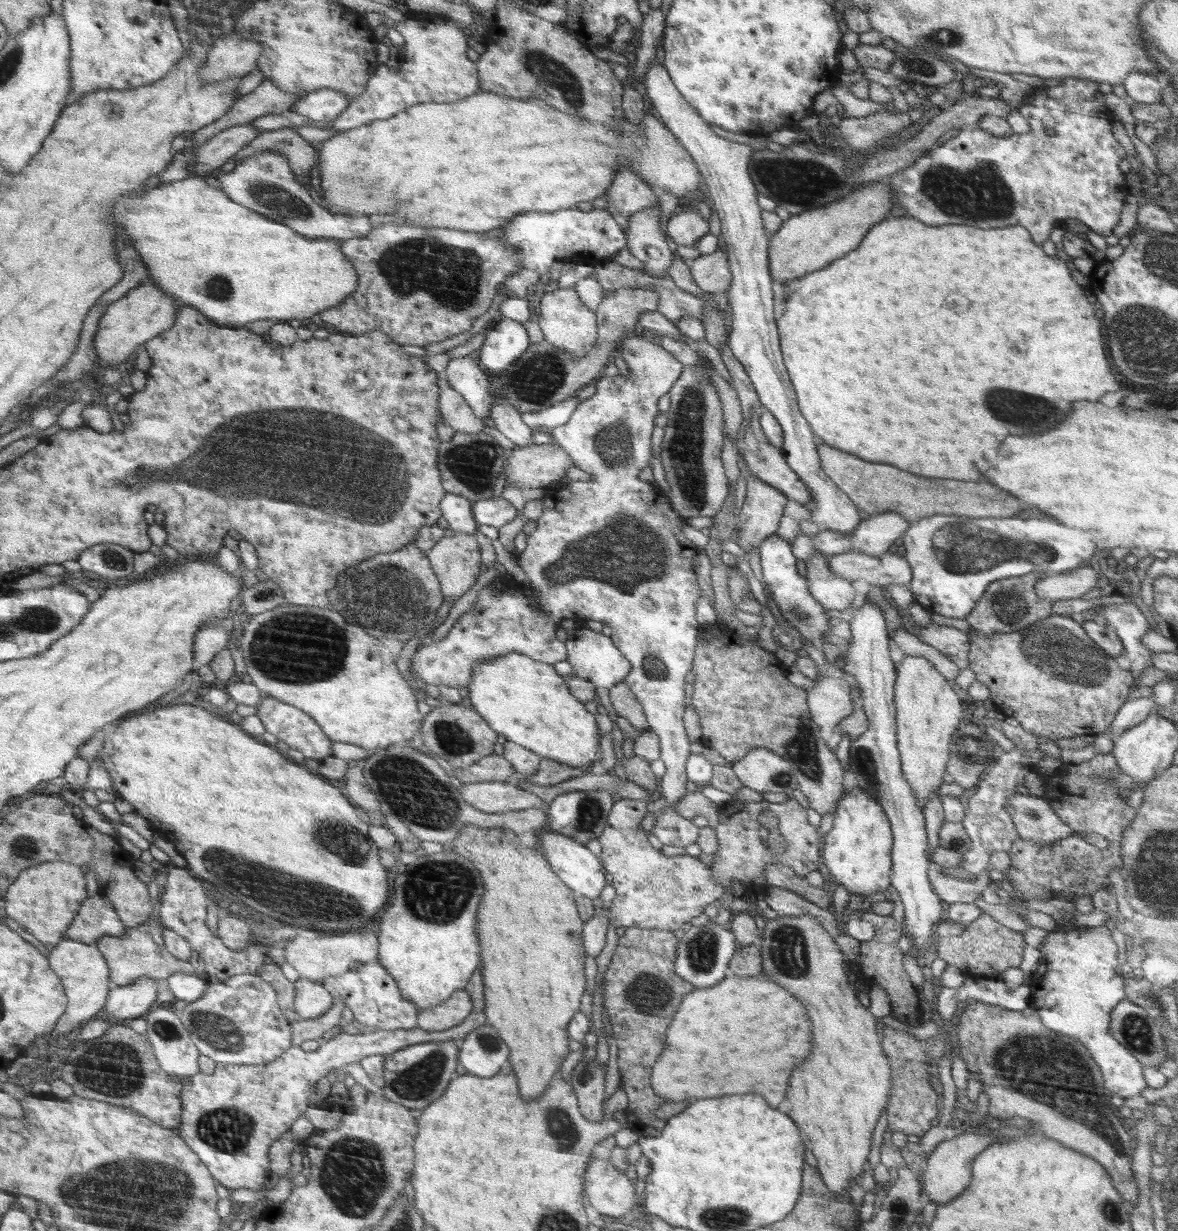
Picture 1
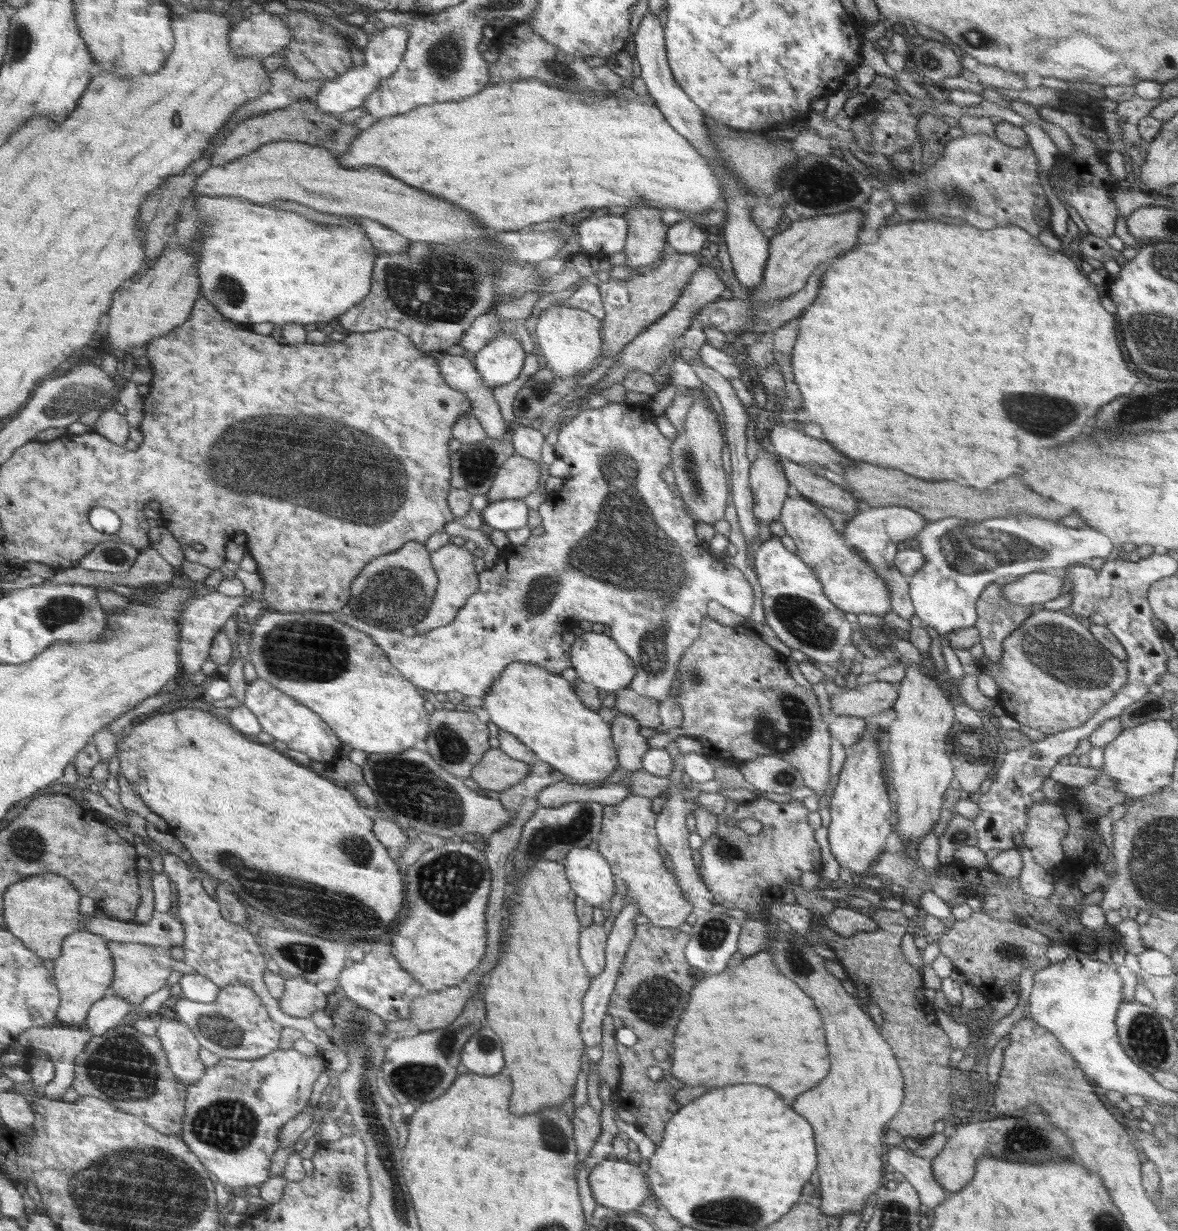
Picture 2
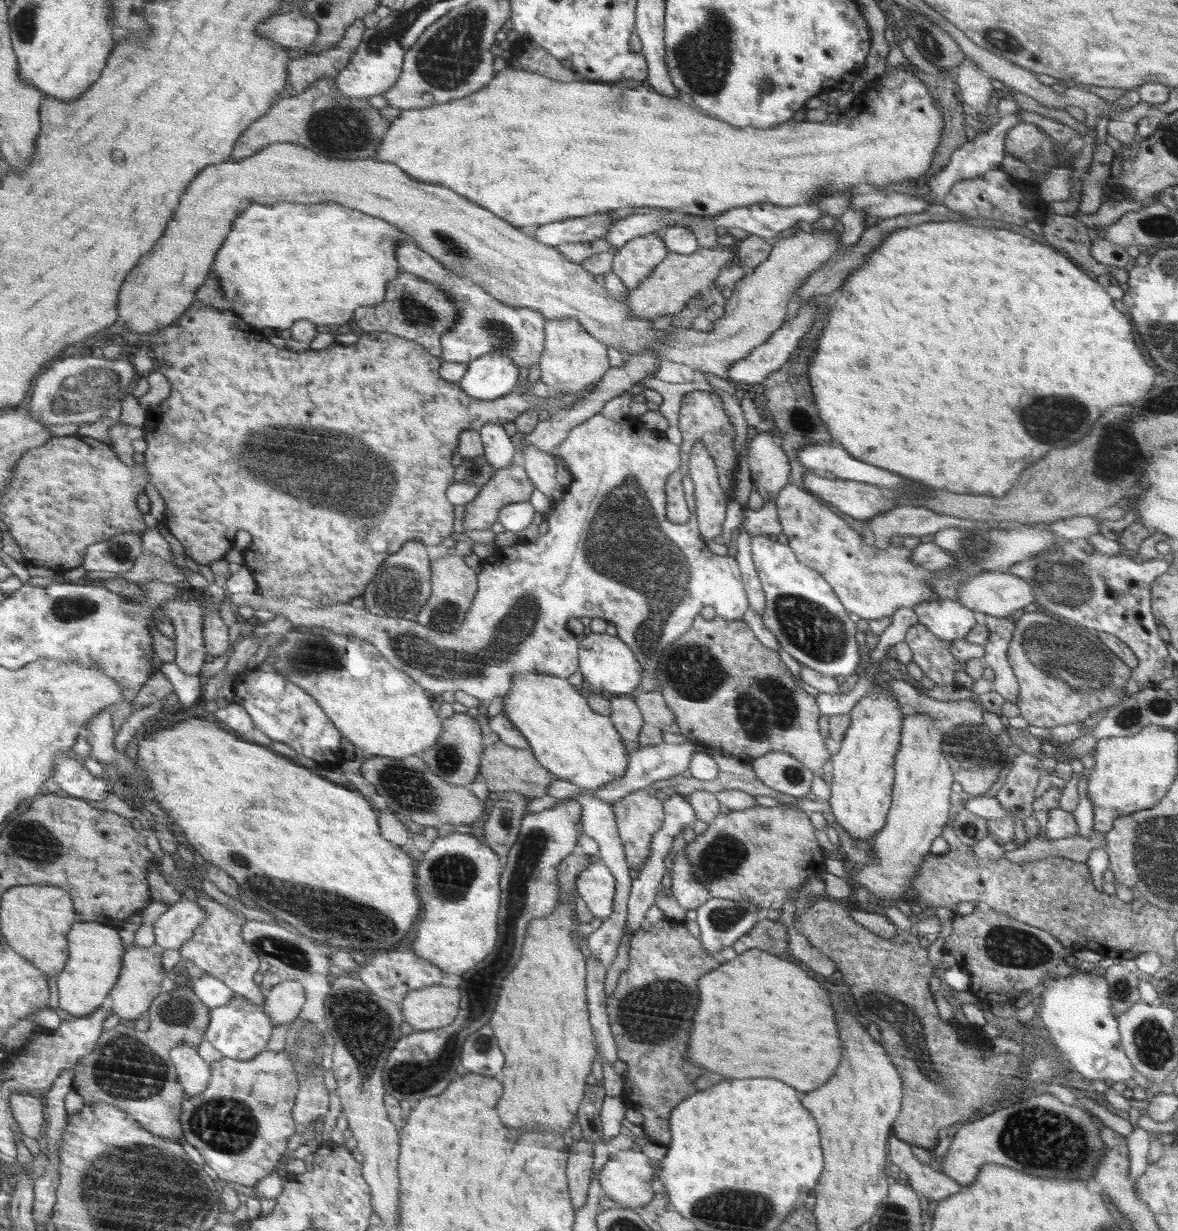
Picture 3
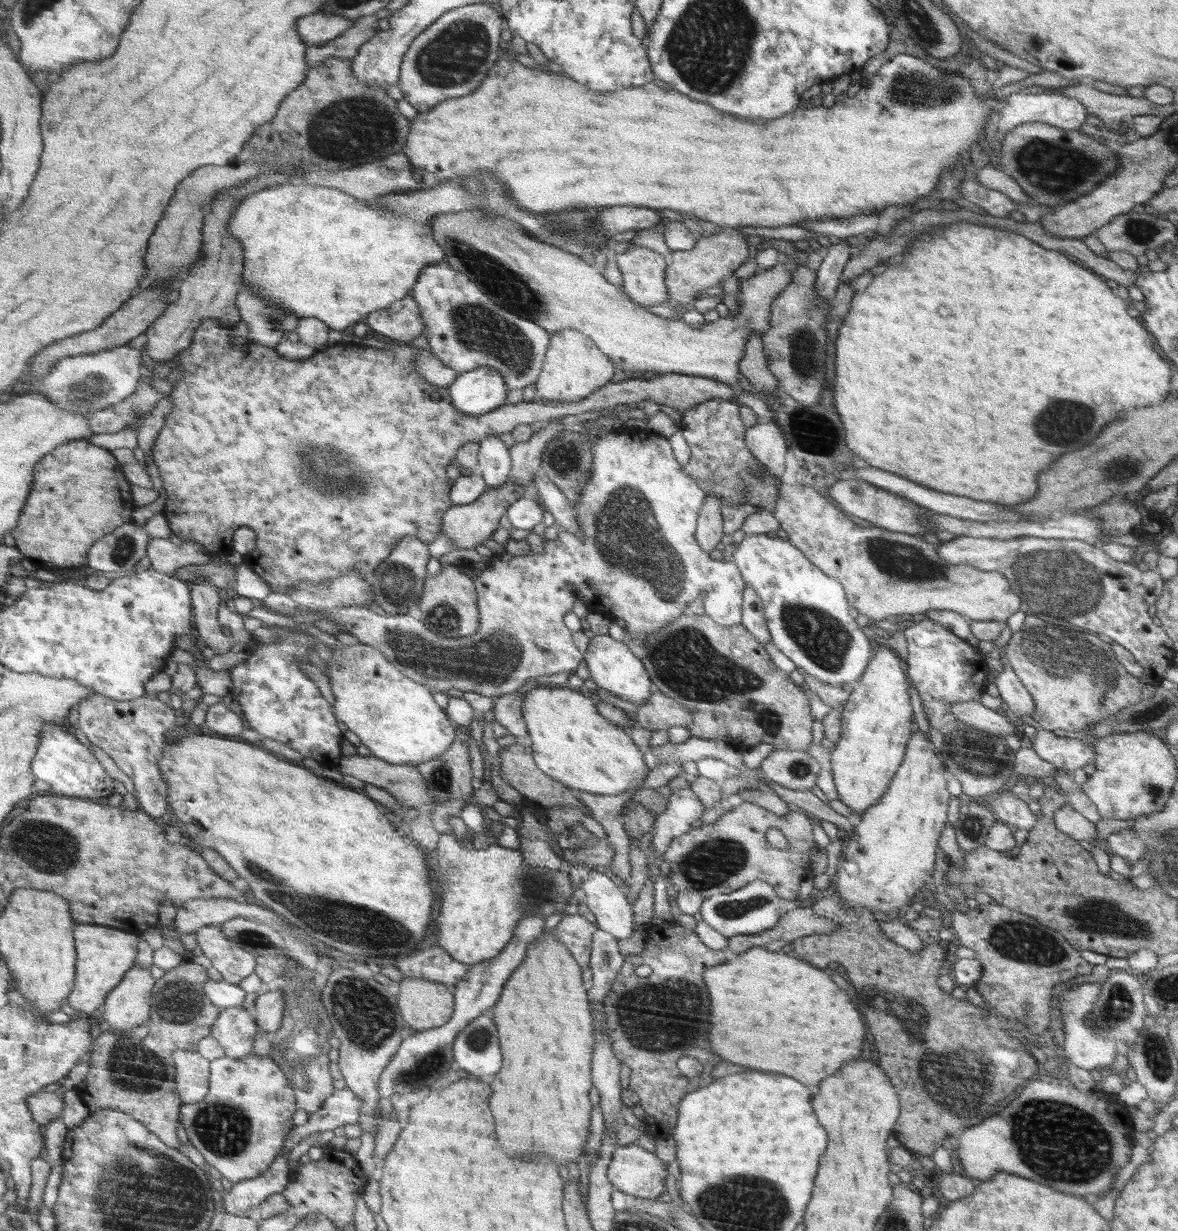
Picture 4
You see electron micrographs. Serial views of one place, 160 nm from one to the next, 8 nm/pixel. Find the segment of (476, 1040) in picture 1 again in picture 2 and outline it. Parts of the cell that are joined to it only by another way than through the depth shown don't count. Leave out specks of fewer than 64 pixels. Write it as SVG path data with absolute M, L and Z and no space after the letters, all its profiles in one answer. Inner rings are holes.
M488 1026L482 1027L468 1039L462 1052L462 1062L470 1072L492 1076L504 1068L502 1042Z

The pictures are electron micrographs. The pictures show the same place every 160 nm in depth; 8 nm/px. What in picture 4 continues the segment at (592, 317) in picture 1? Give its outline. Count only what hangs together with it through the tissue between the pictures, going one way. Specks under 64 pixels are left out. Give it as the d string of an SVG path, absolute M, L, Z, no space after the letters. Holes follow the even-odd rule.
M564 329L549 335L549 347L544 365L536 382L536 401L578 402L586 400L592 392L599 391L610 383L615 375L615 366L609 356L589 336L576 329Z

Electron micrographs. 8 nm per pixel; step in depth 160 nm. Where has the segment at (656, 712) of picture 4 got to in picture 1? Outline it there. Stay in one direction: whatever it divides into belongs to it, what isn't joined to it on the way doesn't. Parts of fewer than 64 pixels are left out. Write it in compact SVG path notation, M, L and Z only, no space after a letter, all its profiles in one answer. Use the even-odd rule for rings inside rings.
M618 683L609 688L609 697L617 714L629 720L636 730L643 732L650 728L643 705L639 703L635 693L628 688L626 683Z

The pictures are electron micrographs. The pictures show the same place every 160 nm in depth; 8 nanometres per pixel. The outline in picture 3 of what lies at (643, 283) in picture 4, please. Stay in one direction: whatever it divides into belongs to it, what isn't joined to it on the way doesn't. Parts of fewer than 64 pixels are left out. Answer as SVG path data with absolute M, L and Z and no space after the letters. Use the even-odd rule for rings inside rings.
M658 234L639 236L618 249L613 258L612 272L627 289L639 286L654 268L666 258L666 244Z

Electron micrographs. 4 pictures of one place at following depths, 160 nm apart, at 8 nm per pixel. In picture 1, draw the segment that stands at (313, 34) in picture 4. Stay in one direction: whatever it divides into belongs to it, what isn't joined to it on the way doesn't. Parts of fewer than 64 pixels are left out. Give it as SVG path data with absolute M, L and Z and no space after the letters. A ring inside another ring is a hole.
M235 32L224 34L214 42L207 65L201 68L199 76L209 82L225 78L244 79L252 69L256 69L261 52L261 44L255 40L242 38Z

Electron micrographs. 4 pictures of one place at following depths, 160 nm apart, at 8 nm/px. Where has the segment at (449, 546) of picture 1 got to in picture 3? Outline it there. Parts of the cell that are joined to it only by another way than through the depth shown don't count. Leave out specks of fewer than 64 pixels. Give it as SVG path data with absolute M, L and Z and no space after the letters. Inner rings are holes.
M443 555L436 562L432 562L433 594L427 600L427 604L419 612L417 623L436 631L453 633L458 631L466 619L467 612L474 602L476 594L476 574L472 568L466 566L466 562L460 555Z

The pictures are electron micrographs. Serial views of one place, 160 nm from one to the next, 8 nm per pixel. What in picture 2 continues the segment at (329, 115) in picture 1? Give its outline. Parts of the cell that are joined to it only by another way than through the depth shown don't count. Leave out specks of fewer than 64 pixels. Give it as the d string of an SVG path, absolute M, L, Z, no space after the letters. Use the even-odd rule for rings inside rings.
M381 26L375 32L368 33L368 43L362 52L365 56L364 66L355 66L344 75L340 75L330 82L326 82L321 86L317 95L312 98L315 106L322 112L341 115L342 112L360 107L364 99L379 86L382 79L394 75L399 68L399 64L403 62L403 56L407 52L407 40L410 38L410 32L404 27Z

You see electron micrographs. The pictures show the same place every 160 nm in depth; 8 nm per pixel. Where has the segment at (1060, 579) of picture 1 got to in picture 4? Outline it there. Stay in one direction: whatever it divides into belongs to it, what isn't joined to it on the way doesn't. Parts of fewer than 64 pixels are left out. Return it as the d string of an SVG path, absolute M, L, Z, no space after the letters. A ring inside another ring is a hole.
M782 483L779 493L773 513L782 530L788 533L791 543L799 548L812 564L823 569L828 576L836 577L846 589L847 600L852 608L869 617L870 621L893 620L898 615L914 615L931 610L959 612L971 621L1007 621L1008 617L1020 608L1018 594L1000 571L984 571L969 564L944 562L939 557L937 546L926 543L920 536L894 532L882 527L861 527L854 524L811 486Z

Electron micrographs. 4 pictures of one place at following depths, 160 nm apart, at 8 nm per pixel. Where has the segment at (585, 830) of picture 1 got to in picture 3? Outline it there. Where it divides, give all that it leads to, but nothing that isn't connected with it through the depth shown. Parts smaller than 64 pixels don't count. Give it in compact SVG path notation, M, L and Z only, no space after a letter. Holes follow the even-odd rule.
M574 800L566 803L557 803L552 808L544 809L541 812L528 812L522 818L521 831L518 834L516 843L512 846L507 857L507 863L500 880L502 898L500 899L499 912L499 938L495 944L495 950L483 960L466 971L463 975L463 982L459 989L462 992L462 1003L459 1007L459 1014L455 1016L454 1022L447 1027L437 1028L434 1031L414 1031L402 1038L392 1047L387 1056L386 1070L383 1071L383 1084L386 1094L392 1095L397 1101L407 1100L410 1106L416 1106L418 1100L428 1096L438 1096L456 1078L456 1068L462 1063L462 1052L464 1041L484 1025L490 1023L495 1004L498 1002L498 994L502 980L507 978L514 964L520 960L523 952L523 942L527 936L527 926L532 919L546 918L552 914L557 906L559 896L558 886L558 863L562 863L569 855L572 855L578 843L578 836L581 832L581 811L583 806Z

